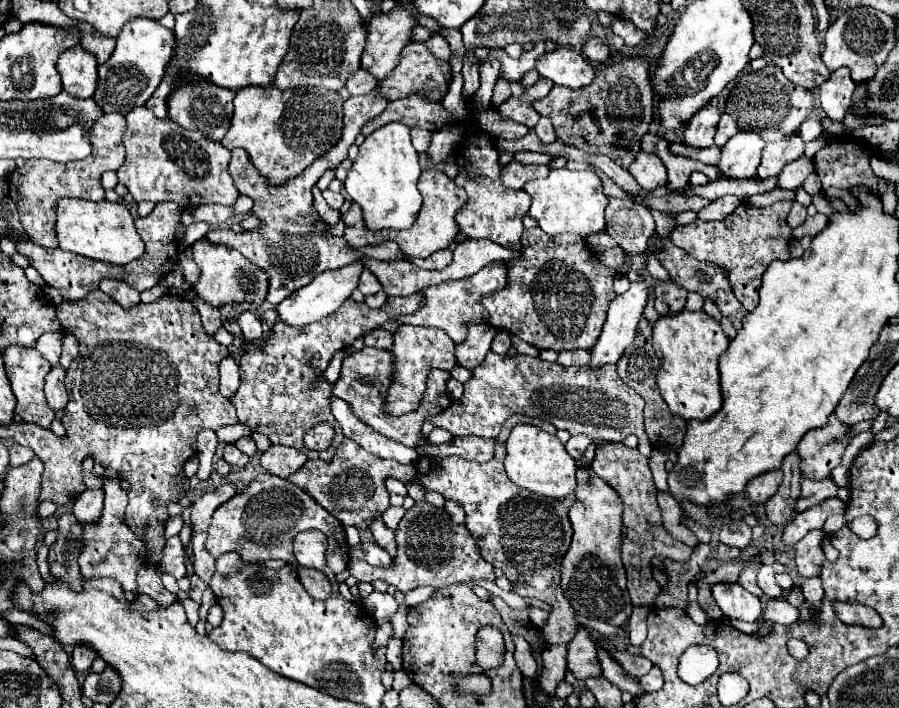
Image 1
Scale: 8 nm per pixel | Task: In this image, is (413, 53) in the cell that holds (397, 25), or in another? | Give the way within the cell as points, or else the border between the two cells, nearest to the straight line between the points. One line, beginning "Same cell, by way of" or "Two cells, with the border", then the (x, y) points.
Two cells, with the border (379, 81), (385, 80), (386, 76), (389, 76), (390, 72), (393, 72), (394, 68), (398, 67), (402, 50), (413, 42)

